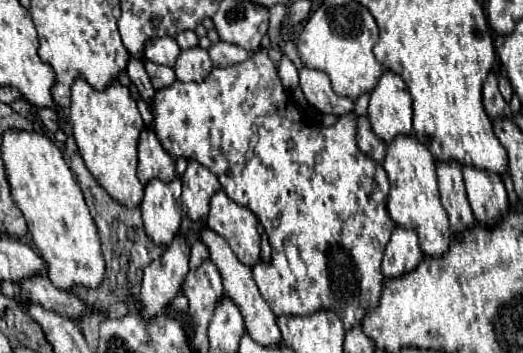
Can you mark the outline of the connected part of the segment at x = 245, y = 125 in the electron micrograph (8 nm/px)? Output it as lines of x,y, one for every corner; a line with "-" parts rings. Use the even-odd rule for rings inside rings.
260,48
258,52
254,52
246,62
228,66
228,68
214,68
212,74
202,82
174,82
172,86
158,90
156,98
154,98
154,106
152,106
152,114
154,114
154,132
160,138
162,146
168,150
170,156
174,158
188,158
188,160
198,160
200,164
208,166
208,170
212,170
218,178
222,188
226,190
226,194
240,206
250,208
262,222
270,244
272,244
272,258
268,262
256,264
252,270
252,276
260,288
262,298
268,302
268,306
272,308
272,312
276,316
304,316
304,314
312,314
316,310
334,310
344,328
350,330
354,326
358,326
364,316
368,314
370,308
376,308
382,296
382,274
380,274
380,260
384,256
384,246
392,234
392,230
396,228
396,224
392,222
386,202
388,202
388,176
384,172
384,168
376,162
372,162
370,158
366,158
364,152
360,152
360,148
356,146
356,114
344,114
338,118
336,124
332,126
322,126
322,124
314,124
314,122
304,122
298,120
298,108
292,104
292,100
288,98
286,90
282,88
282,82
278,78
278,70
274,66
274,62
268,56
266,48

